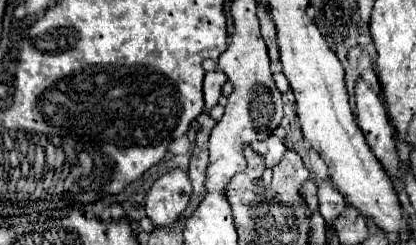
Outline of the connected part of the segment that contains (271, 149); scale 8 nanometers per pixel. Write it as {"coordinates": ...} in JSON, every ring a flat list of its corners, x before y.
{"coordinates":[[270,135,264,141,254,141,252,149,266,157,266,167,274,167,286,153,286,145,284,145,282,137,278,137,278,135]]}

